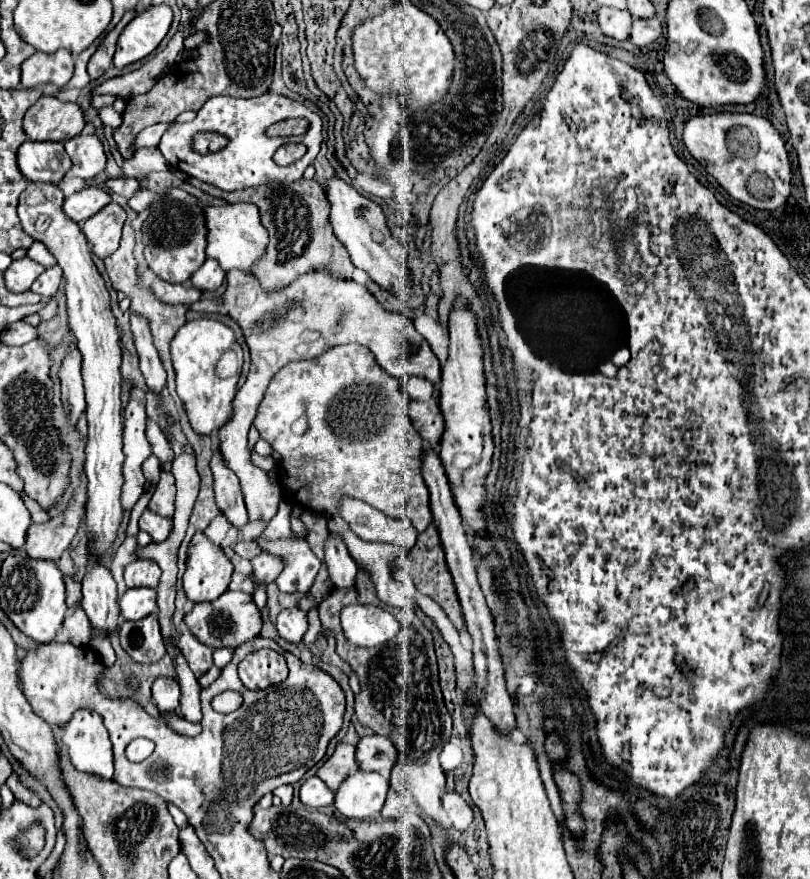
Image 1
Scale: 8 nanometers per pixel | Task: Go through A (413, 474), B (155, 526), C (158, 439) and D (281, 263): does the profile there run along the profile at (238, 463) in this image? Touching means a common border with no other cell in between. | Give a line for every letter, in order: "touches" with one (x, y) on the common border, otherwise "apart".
A: touches (316, 356)
B: apart
C: apart
D: touches (297, 279)

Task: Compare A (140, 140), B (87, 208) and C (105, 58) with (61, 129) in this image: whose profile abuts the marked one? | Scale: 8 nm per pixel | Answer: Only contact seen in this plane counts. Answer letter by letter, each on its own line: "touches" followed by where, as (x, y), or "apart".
A: apart
B: apart
C: apart

